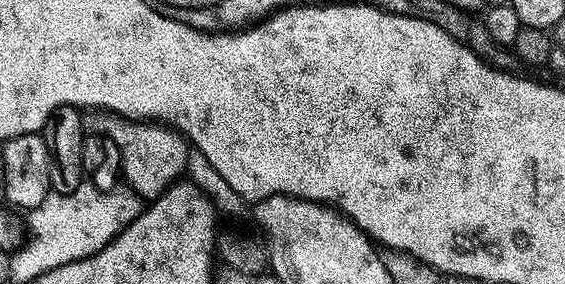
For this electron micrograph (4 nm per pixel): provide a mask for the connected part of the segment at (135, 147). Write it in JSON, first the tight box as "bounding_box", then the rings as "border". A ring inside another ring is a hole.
{"bounding_box":[116,119,191,199],"border":[[[133,119],[125,123],[125,133],[116,134],[124,180],[129,180],[128,188],[142,199],[159,197],[186,172],[191,154],[191,149],[185,146],[186,138],[176,128],[161,123],[138,123]]]}

